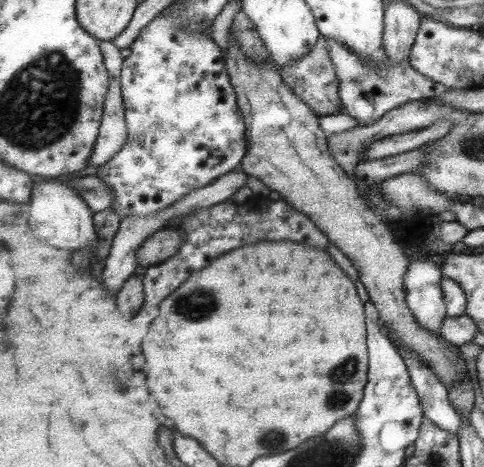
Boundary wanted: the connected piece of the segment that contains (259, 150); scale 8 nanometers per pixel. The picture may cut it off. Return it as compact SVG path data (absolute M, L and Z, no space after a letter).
M230 32L223 62L228 62L231 86L236 86L235 102L247 129L246 156L238 169L254 176L270 191L278 192L292 208L307 215L310 223L327 235L328 241L350 261L391 342L410 348L447 390L458 386L468 377L458 347L422 327L411 314L403 286L408 258L388 226L358 195L353 179L335 162L327 146L327 136L317 123L318 116L283 81L274 64L252 62Z

